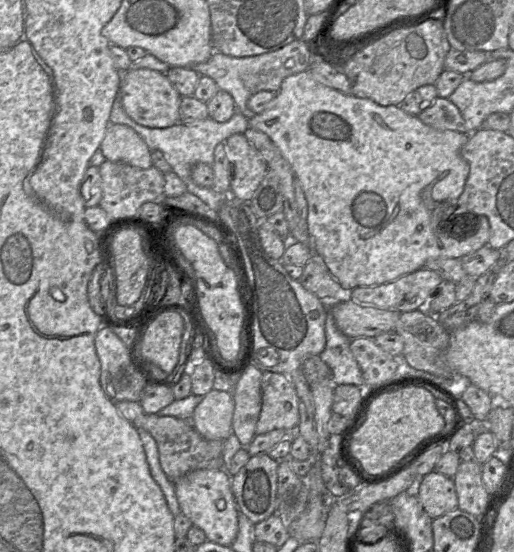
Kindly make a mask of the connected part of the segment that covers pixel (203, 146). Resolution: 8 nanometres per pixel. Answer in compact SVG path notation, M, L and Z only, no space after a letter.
M118 92L109 117L110 124L123 124L131 127L144 140L150 150L159 150L170 164L172 171L185 183L186 191L197 196L212 210L216 211L226 199L226 193L219 193L211 188L203 188L195 184L191 177L192 167L198 163L212 165L214 149L227 138L234 134L244 134L248 126L248 118L240 112L235 112L226 122L216 122L211 118L202 119L188 124L180 122L166 128L150 128L136 123L124 110L121 96Z

